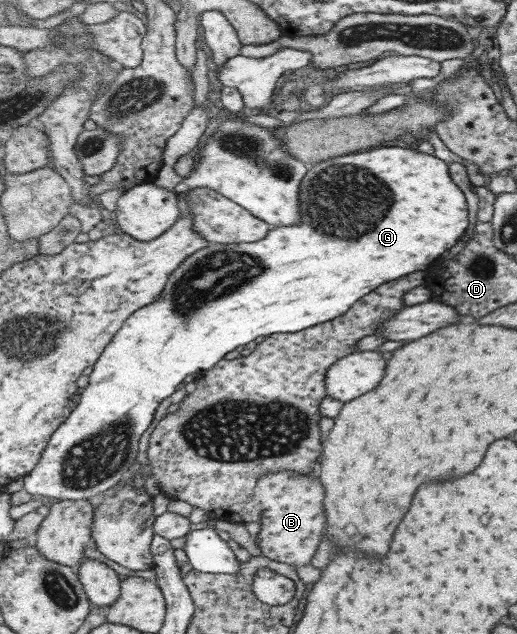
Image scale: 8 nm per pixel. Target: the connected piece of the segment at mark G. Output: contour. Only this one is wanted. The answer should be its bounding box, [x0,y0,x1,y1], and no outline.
[23,147,469,501]

